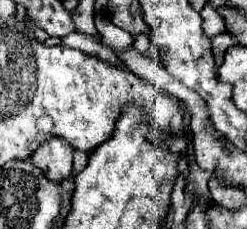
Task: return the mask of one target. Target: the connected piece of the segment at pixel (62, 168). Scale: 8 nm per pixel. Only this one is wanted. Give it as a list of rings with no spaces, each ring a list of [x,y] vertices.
[[[51,137],[37,147],[31,161],[45,171],[49,181],[61,183],[73,171],[73,147],[69,147],[61,137]]]

